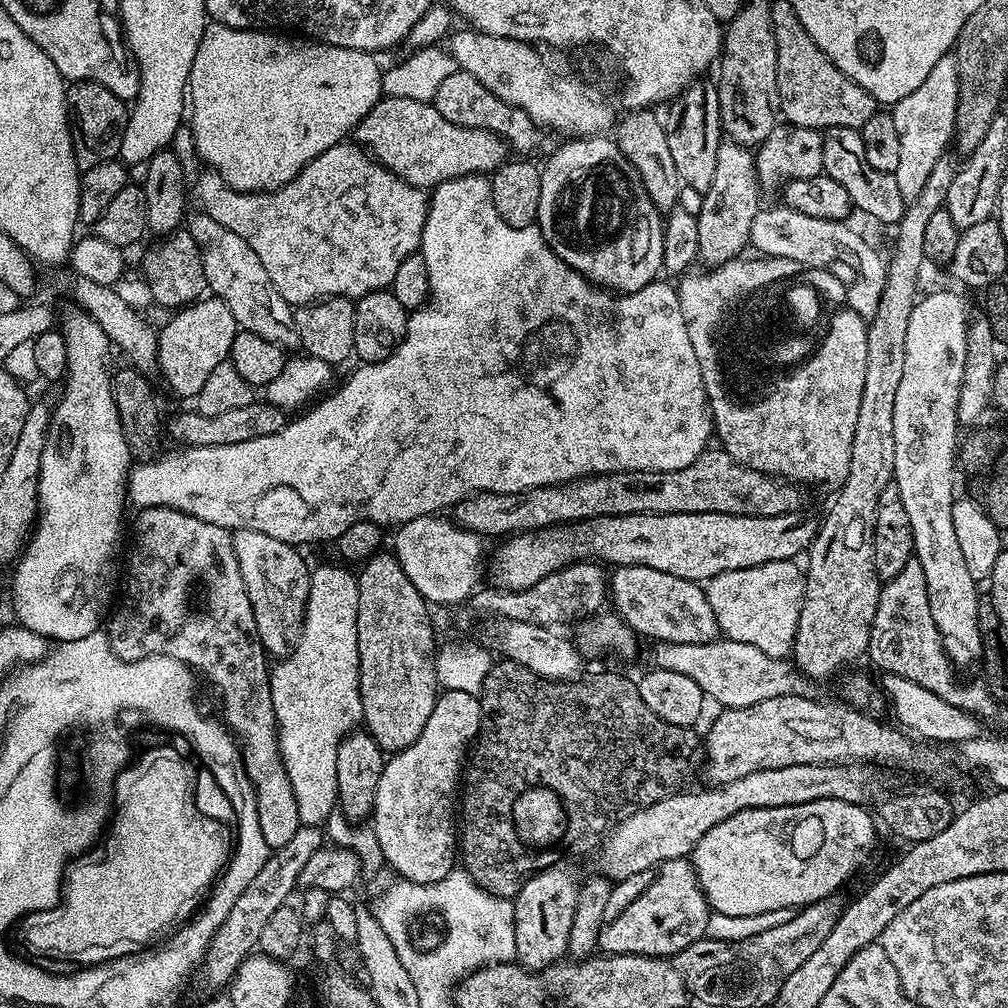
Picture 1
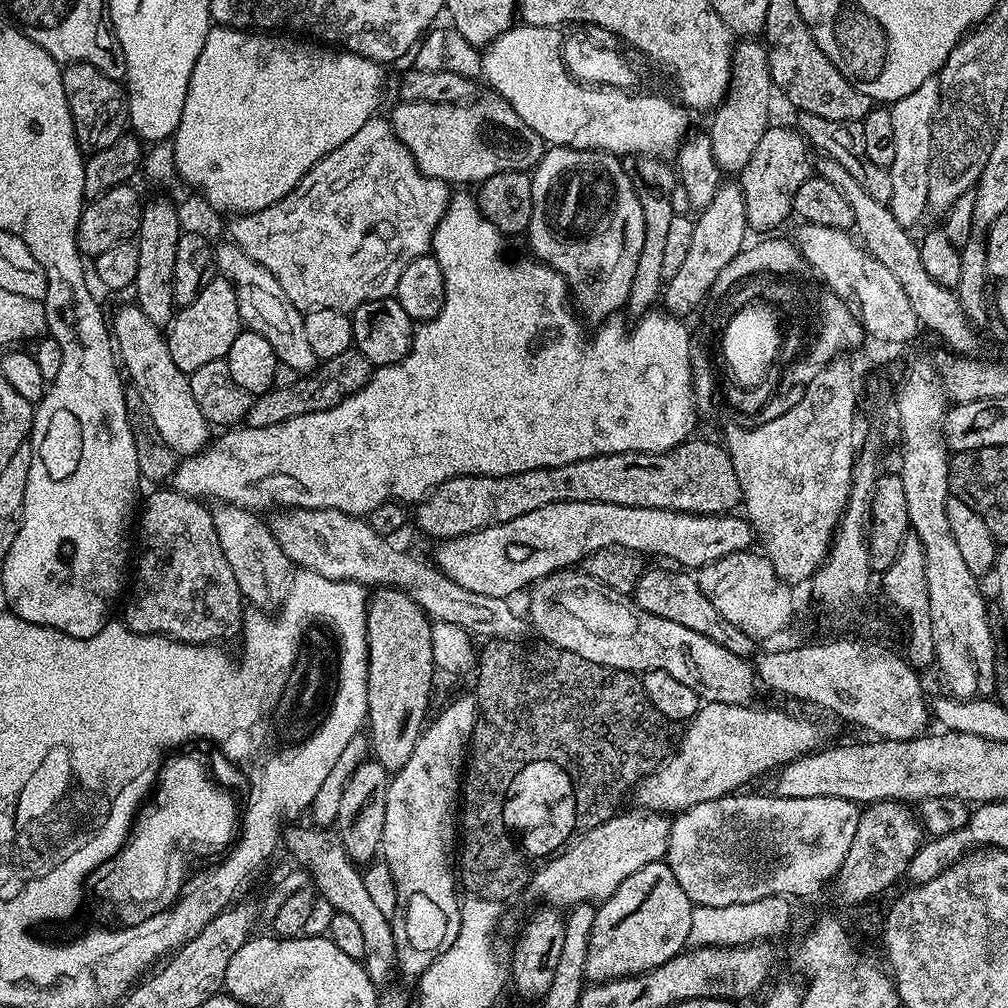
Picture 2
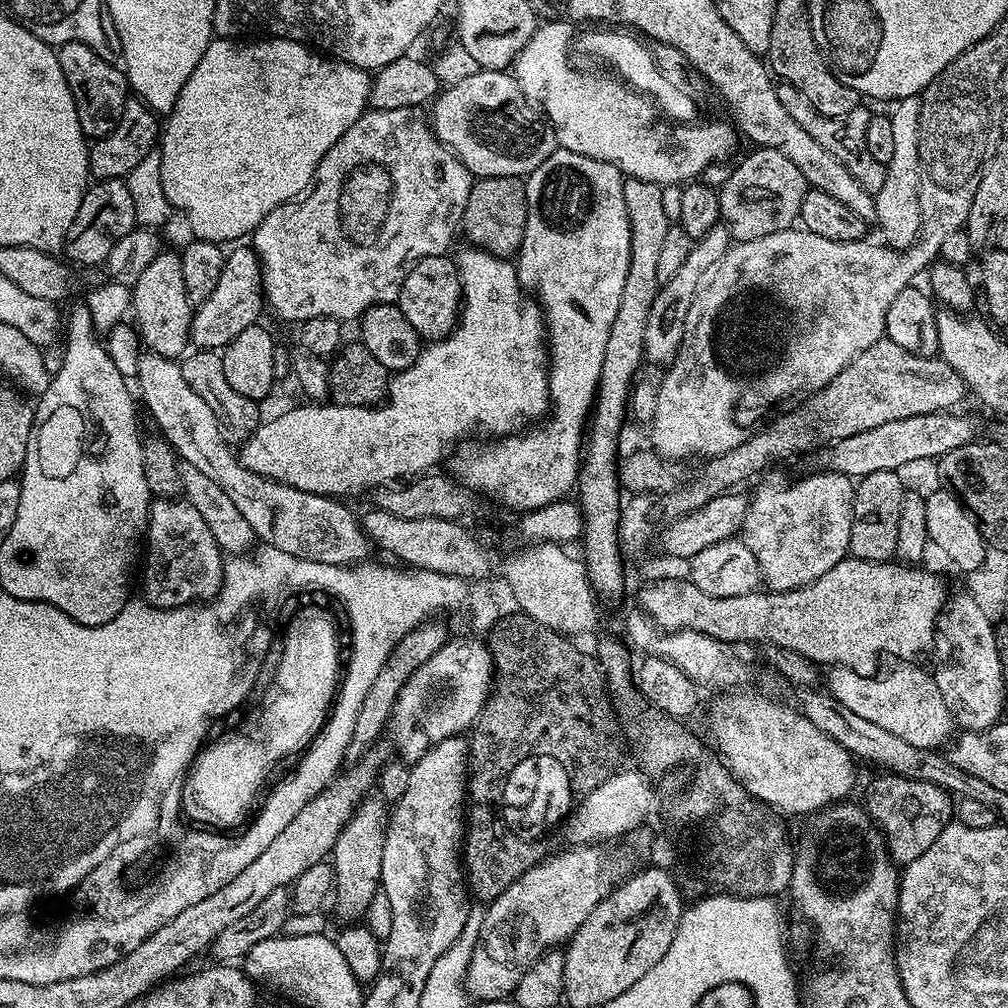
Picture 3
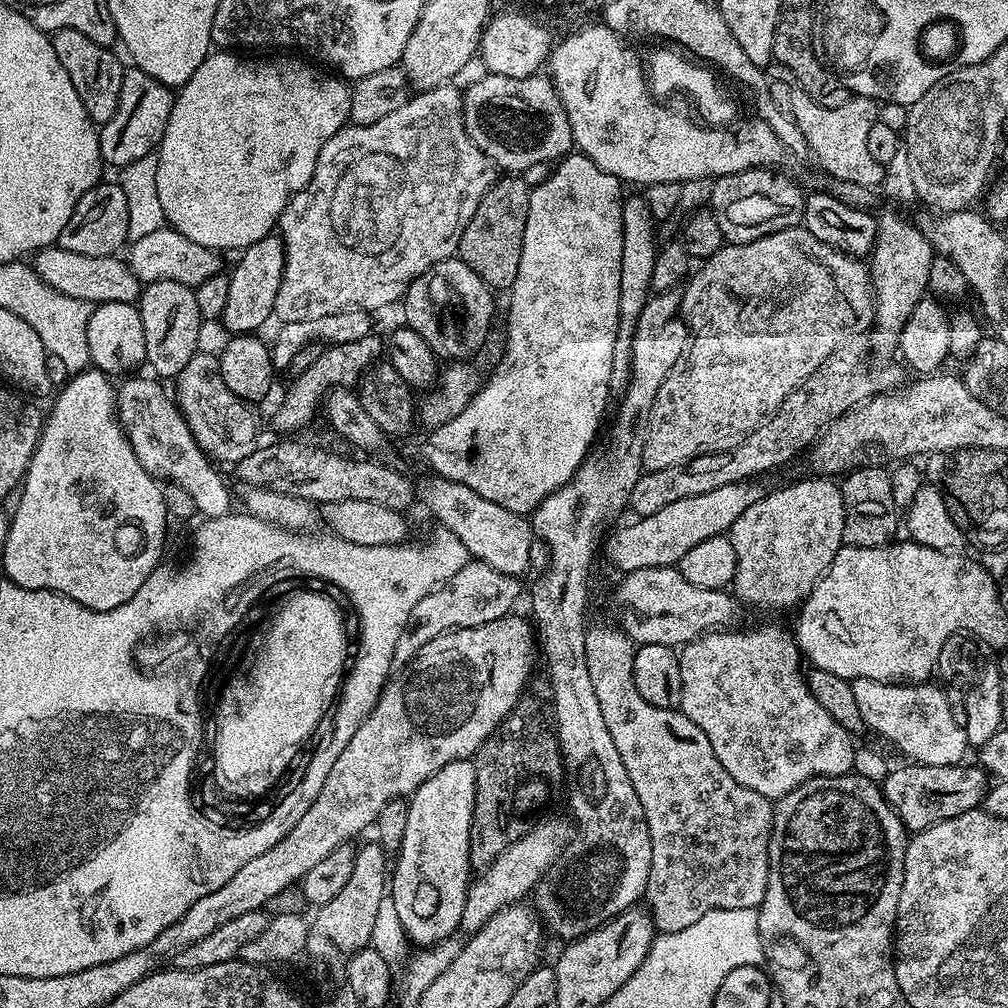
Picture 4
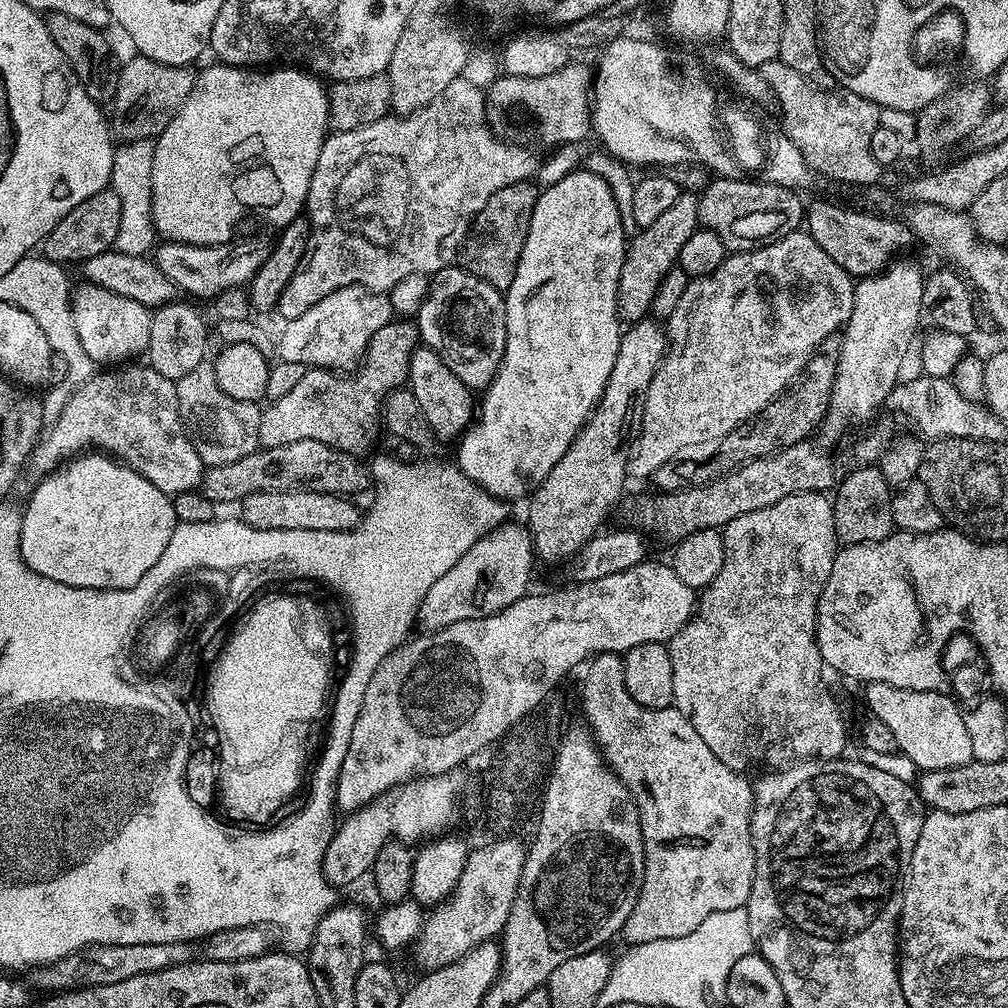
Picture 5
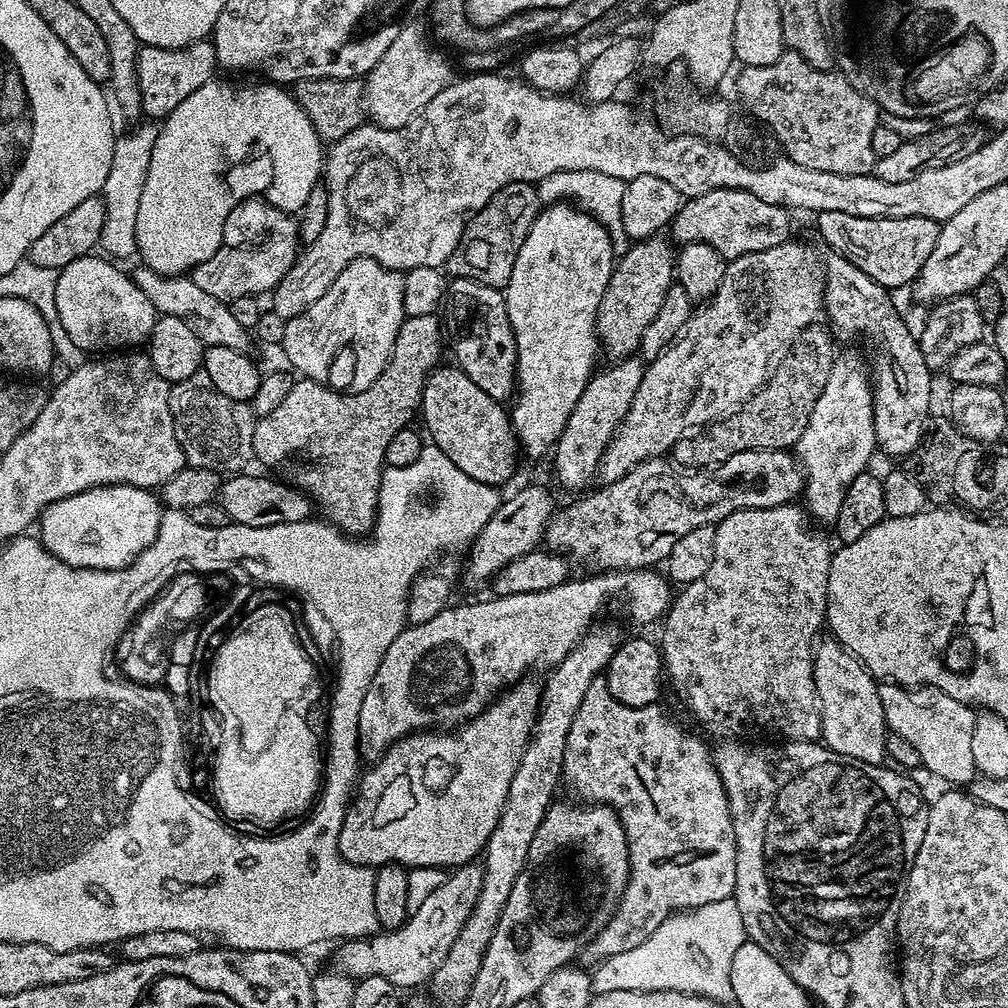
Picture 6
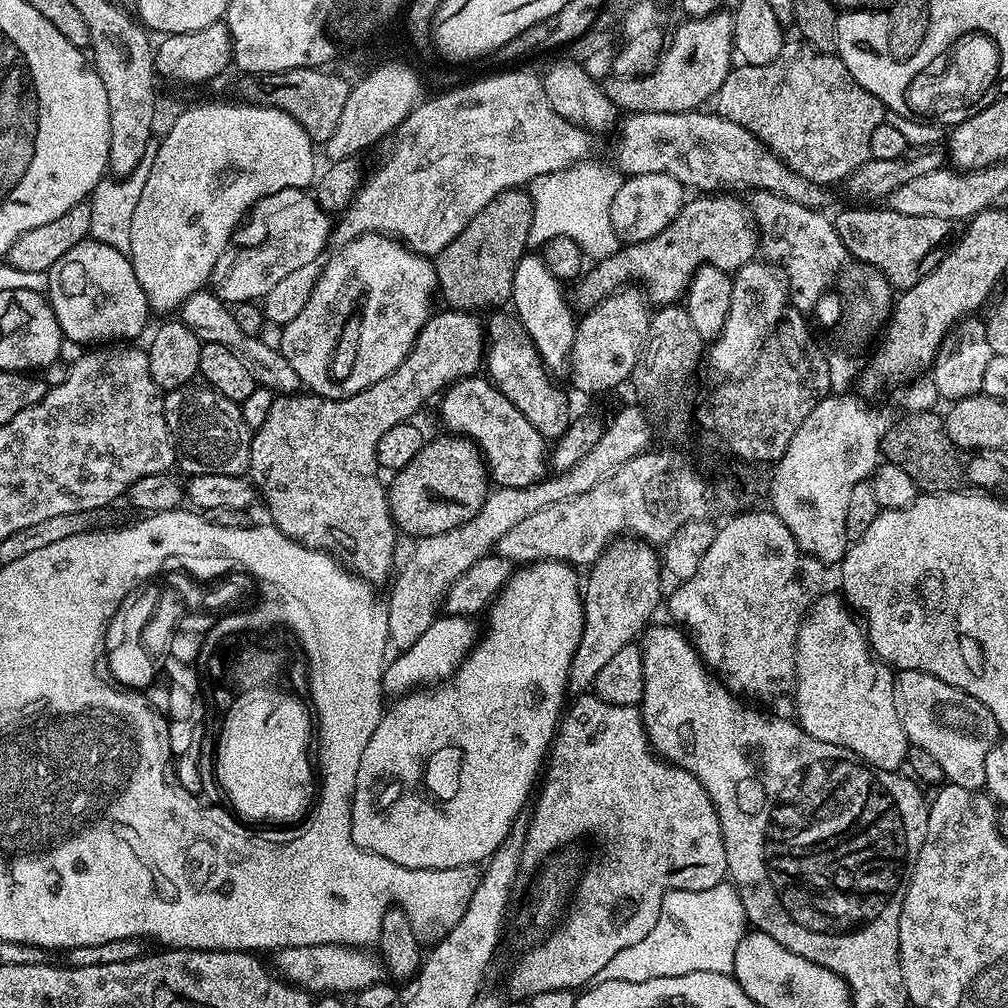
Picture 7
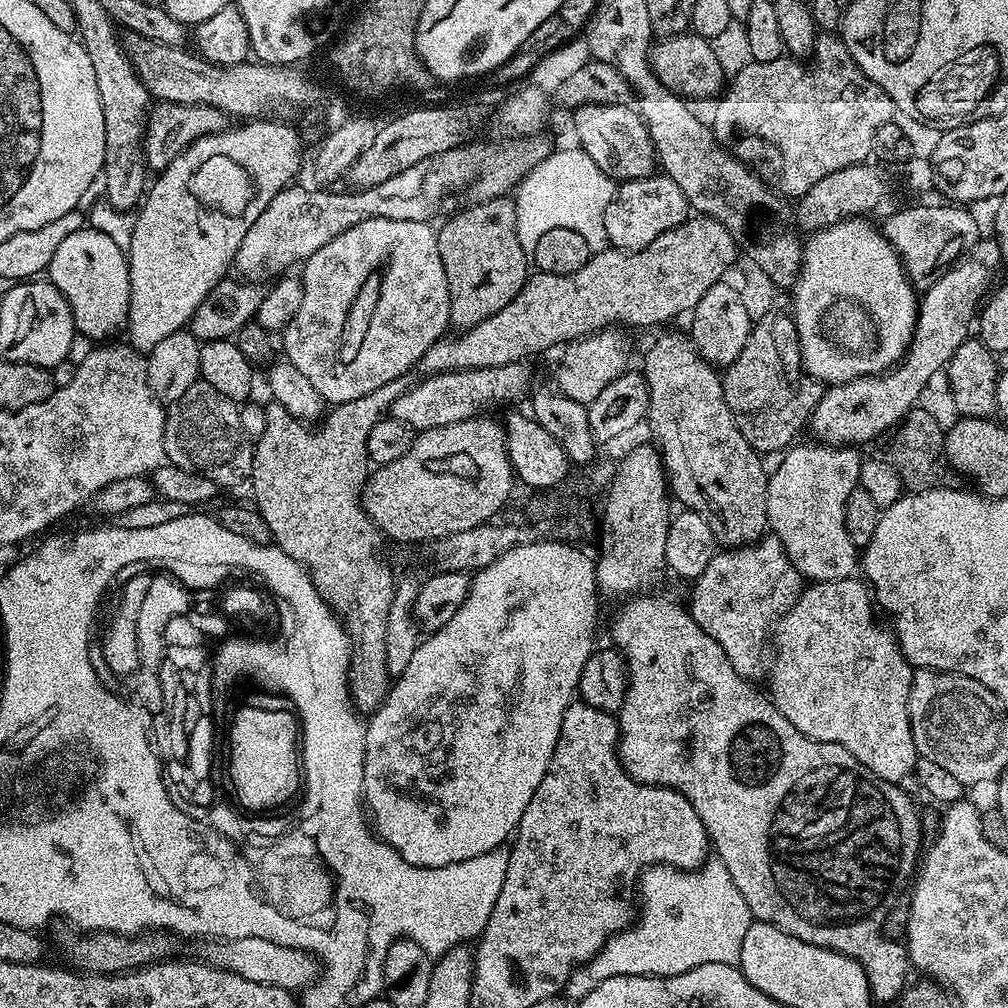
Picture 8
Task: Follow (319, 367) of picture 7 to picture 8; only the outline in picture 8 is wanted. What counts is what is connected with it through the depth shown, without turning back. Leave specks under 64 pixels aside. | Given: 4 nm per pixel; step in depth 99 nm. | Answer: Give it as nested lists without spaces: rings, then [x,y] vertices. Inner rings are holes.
[[[366,218],[356,226],[350,226],[338,238],[326,242],[322,250],[314,250],[310,259],[303,261],[302,306],[282,333],[283,355],[322,394],[324,401],[332,397],[332,348],[336,348],[336,336],[340,336],[340,324],[344,324],[344,312],[348,312],[348,300],[356,296],[360,280],[368,276],[368,268],[376,264],[392,264],[392,276],[396,276],[396,292],[392,292],[392,276],[384,287],[384,300],[380,300],[380,312],[396,304],[396,316],[404,316],[400,308],[408,308],[408,324],[420,324],[420,348],[428,348],[449,331],[450,290],[446,282],[446,270],[438,254],[437,229],[422,220],[395,220],[394,218]],[[404,272],[404,276],[400,276]],[[408,272],[416,272],[408,280]]]

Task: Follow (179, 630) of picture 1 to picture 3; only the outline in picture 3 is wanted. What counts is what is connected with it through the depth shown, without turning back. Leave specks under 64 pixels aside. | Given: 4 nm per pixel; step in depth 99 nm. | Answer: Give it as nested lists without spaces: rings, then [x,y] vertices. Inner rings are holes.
[[[153,499],[151,501],[146,529],[146,551],[142,556],[142,568],[144,564],[144,593],[142,596],[152,607],[187,608],[197,602],[216,599],[216,595],[224,585],[225,559],[225,553],[214,538],[210,526],[206,526],[206,518],[202,518],[202,514],[198,514],[198,510],[194,510],[194,506],[188,503],[187,499]]]

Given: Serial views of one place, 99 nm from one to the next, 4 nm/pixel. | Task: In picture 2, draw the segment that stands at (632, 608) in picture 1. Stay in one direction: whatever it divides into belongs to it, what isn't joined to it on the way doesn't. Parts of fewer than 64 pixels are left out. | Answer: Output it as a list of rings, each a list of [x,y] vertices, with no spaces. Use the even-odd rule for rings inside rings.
[[[652,567],[645,569],[632,593],[637,604],[654,615],[678,622],[682,626],[699,632],[738,657],[751,659],[750,653],[744,652],[744,644],[740,644],[740,636],[748,636],[746,632],[739,630],[732,622],[723,618],[722,614],[718,614],[714,604],[702,593],[699,581],[691,573],[682,570],[675,571],[670,572],[662,568],[652,569]]]

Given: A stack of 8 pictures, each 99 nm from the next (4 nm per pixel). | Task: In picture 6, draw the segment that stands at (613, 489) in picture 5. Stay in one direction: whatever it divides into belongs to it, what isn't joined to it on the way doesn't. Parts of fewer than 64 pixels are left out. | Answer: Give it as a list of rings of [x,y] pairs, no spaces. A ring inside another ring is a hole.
[[[643,359],[618,360],[607,366],[605,372],[597,371],[588,381],[586,390],[582,390],[582,398],[578,398],[578,406],[570,410],[570,418],[566,418],[566,426],[556,439],[556,480],[564,488],[587,489],[587,484],[595,481],[602,454],[626,418],[634,394],[638,394],[638,386],[642,386],[646,367]]]

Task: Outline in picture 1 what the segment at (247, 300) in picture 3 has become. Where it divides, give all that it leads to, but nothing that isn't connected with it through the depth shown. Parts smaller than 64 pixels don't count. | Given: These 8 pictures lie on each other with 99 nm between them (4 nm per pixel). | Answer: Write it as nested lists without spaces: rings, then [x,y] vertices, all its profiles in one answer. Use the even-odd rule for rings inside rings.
[[[213,294],[171,316],[174,317],[166,321],[164,329],[161,327],[158,332],[158,372],[164,375],[174,395],[195,398],[211,372],[231,357],[238,327],[230,307]]]

